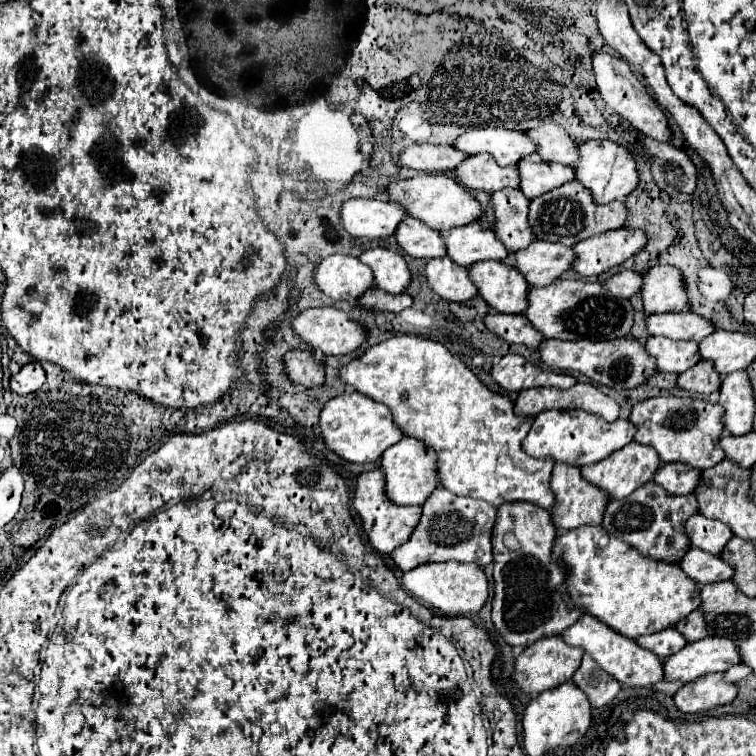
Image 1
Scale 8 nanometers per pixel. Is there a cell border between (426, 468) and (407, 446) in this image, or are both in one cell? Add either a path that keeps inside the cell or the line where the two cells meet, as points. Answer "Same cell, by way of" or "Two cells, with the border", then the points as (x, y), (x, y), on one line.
Same cell, by way of (419, 457)

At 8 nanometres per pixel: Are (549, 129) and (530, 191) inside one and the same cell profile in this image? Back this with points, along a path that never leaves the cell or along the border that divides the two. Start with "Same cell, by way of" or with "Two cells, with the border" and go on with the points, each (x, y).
Two cells, with the border (538, 152), (542, 156), (542, 159), (545, 159), (547, 162), (563, 163), (564, 165), (575, 166)

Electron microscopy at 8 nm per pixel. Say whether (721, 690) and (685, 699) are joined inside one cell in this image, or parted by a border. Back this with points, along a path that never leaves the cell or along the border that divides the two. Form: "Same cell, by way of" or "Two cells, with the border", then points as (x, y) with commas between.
Same cell, by way of (703, 697)

